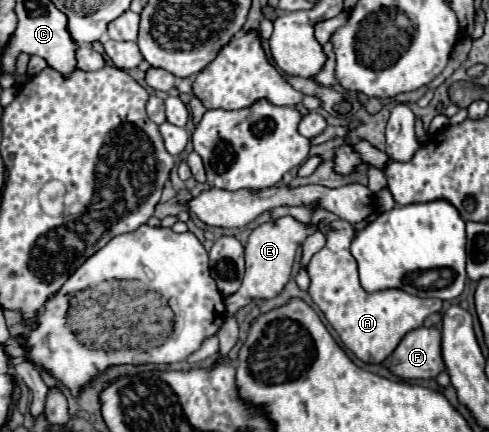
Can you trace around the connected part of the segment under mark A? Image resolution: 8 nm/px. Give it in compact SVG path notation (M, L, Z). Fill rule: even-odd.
M333 222L331 224L331 232L327 234L327 244L311 258L311 262L307 264L307 272L311 278L311 286L309 286L309 294L313 298L313 302L319 306L319 310L325 314L327 322L335 328L335 332L339 334L341 342L363 362L369 364L383 364L383 360L387 356L393 354L393 350L397 348L397 344L403 340L403 336L419 326L423 326L423 320L433 314L433 312L441 312L443 308L443 300L439 298L419 298L419 296L411 296L403 290L383 290L383 292L373 292L367 294L361 284L359 284L359 274L357 274L357 266L355 266L355 258L349 252L349 244L355 236L355 228L345 222Z

